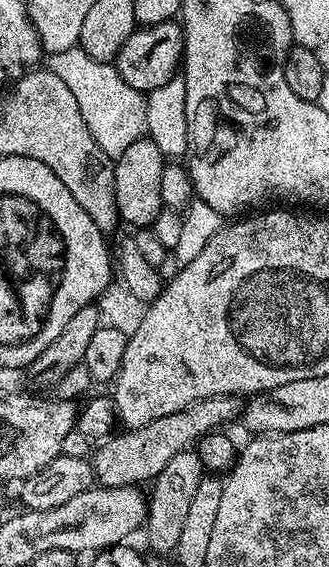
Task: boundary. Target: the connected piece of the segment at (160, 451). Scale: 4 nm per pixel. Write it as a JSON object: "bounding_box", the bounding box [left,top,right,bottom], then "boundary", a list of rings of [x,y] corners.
{"bounding_box":[91,395,246,487],"boundary":[[[216,395],[210,399],[198,399],[198,403],[190,403],[190,407],[182,407],[182,411],[174,411],[174,415],[162,415],[162,419],[154,419],[154,423],[146,423],[146,427],[117,432],[115,435],[99,442],[91,454],[92,475],[97,486],[140,487],[151,483],[184,449],[195,446],[201,437],[217,432],[219,425],[228,425],[239,418],[246,408],[245,402],[234,395]]]}

